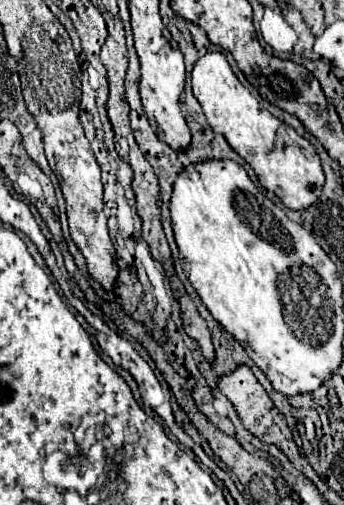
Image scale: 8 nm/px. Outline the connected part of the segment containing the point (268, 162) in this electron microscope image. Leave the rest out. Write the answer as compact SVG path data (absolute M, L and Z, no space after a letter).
M207 53L195 63L193 95L201 103L211 129L227 139L227 143L253 167L259 183L275 193L285 207L301 211L319 199L323 191L323 169L315 147L293 127L273 117L239 83L223 53Z

